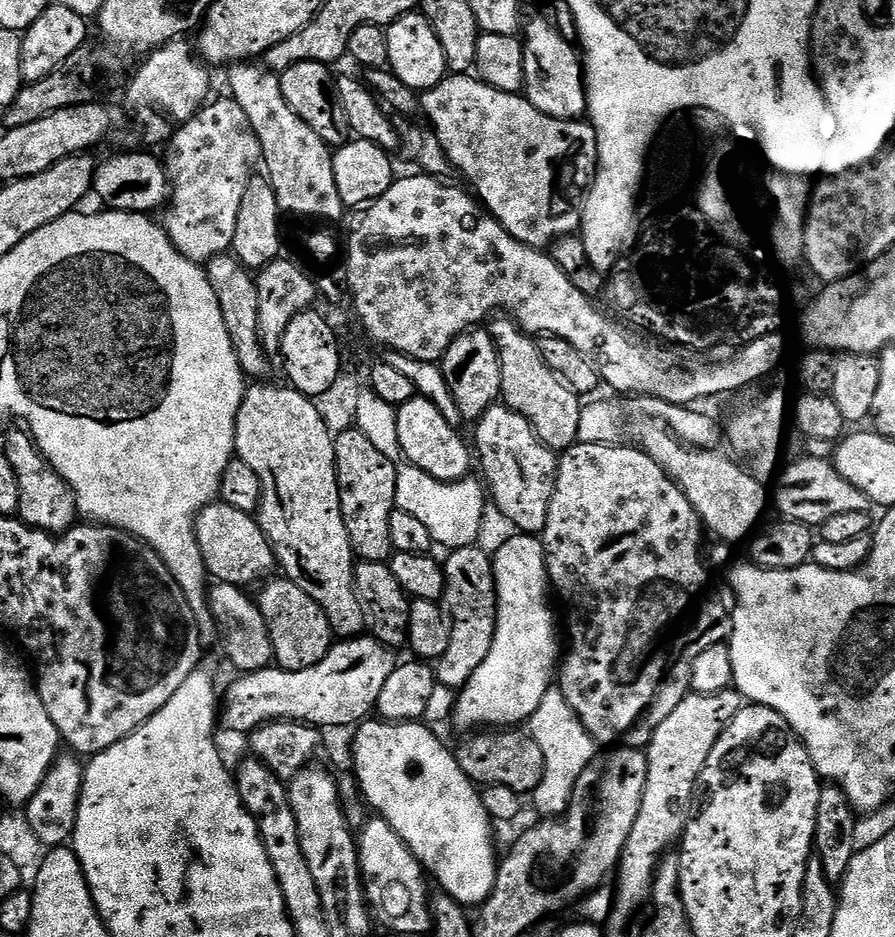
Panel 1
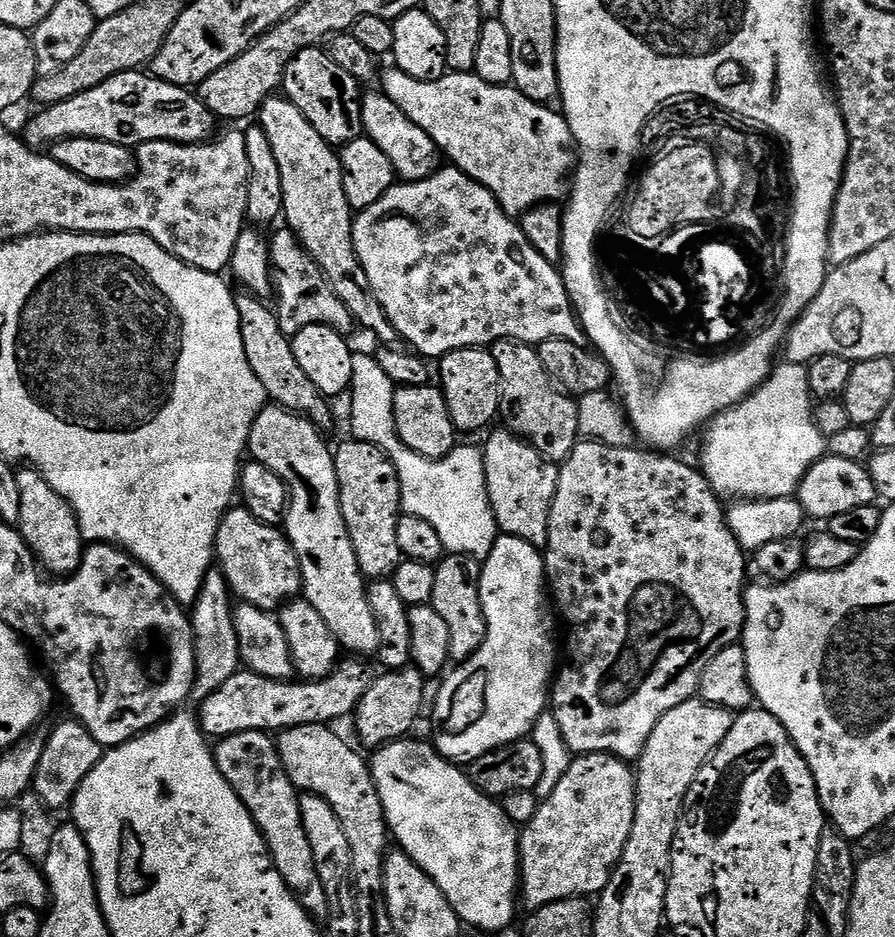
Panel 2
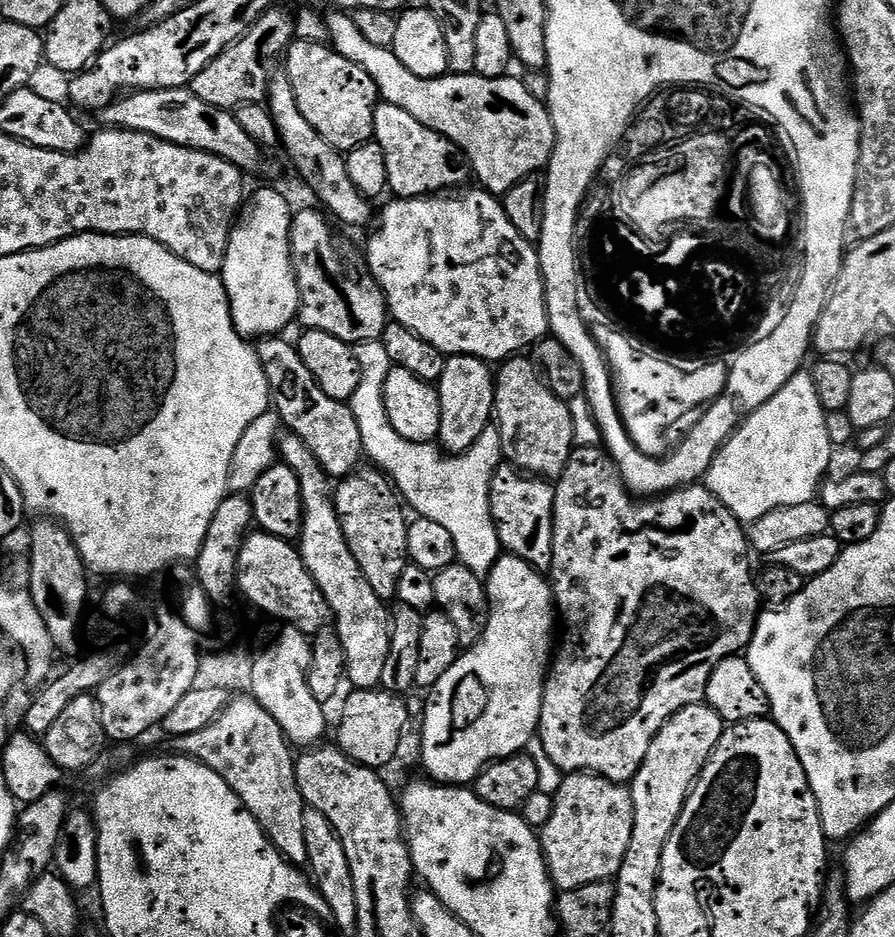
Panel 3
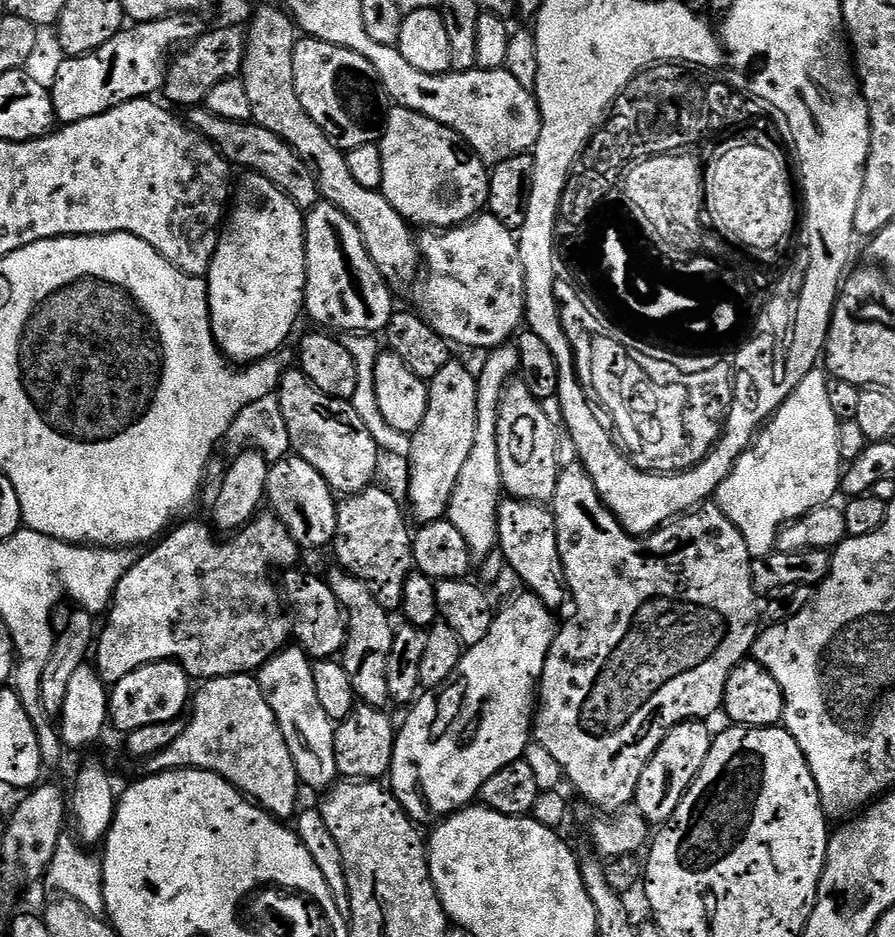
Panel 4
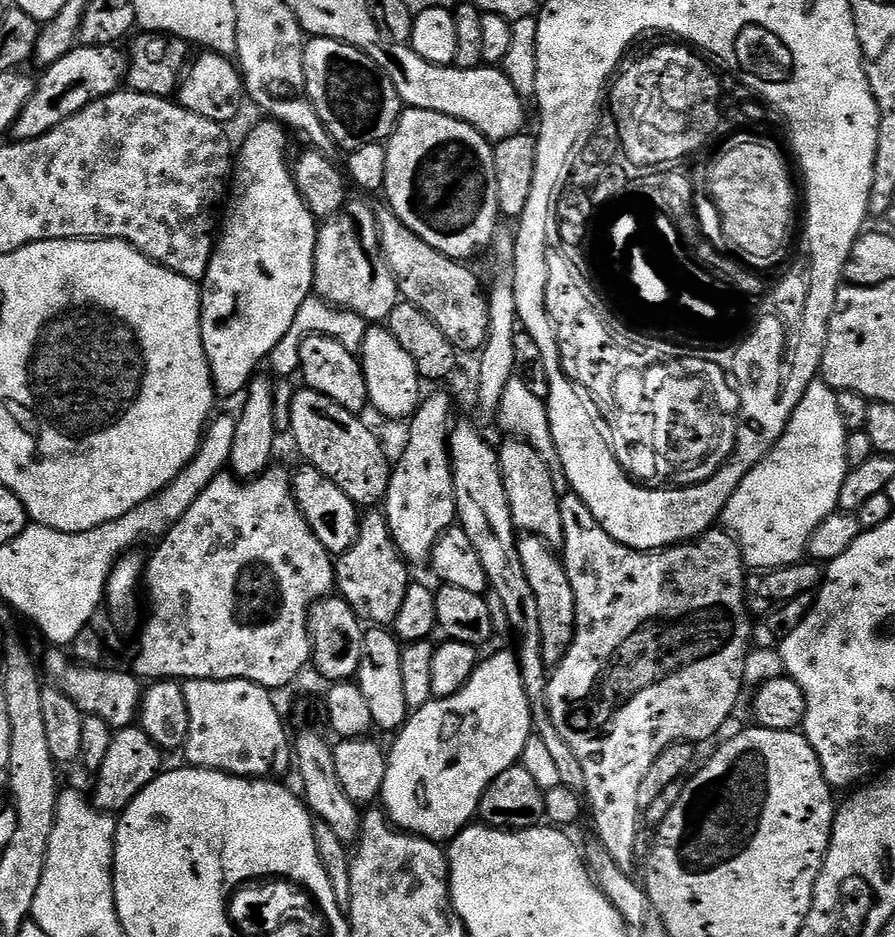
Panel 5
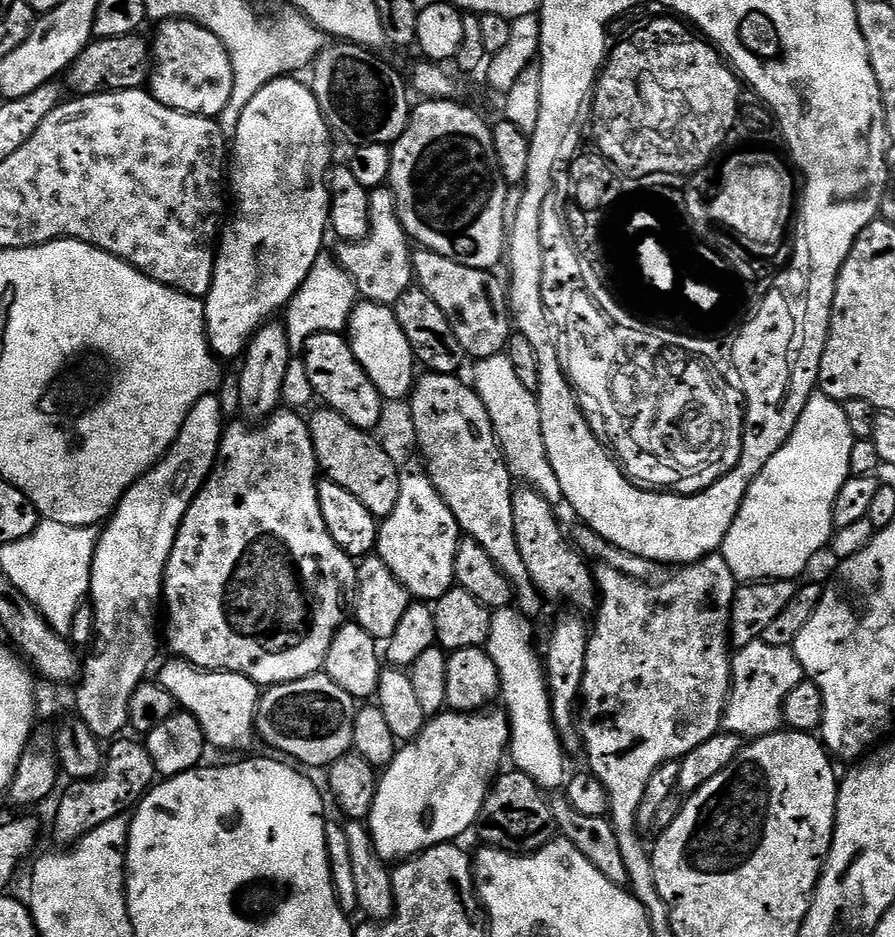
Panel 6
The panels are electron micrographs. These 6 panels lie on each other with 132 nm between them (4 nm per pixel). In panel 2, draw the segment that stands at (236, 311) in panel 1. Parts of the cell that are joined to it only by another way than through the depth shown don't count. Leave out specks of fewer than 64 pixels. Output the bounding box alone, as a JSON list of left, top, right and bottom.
[236,294,329,426]

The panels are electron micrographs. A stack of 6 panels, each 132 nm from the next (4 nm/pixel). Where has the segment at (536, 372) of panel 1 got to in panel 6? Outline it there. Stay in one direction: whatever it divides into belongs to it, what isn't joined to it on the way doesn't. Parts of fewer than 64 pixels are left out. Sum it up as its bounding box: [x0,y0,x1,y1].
[512,486,598,609]

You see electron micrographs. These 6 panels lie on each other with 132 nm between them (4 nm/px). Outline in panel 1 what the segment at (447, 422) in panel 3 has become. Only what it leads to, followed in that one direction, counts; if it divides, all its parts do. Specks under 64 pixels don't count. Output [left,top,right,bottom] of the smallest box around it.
[442,326,501,422]

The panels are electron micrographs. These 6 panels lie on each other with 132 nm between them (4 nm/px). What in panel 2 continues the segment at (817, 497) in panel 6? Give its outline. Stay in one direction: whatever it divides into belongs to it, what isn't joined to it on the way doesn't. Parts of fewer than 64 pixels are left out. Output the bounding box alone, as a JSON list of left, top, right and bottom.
[702,363,826,500]

